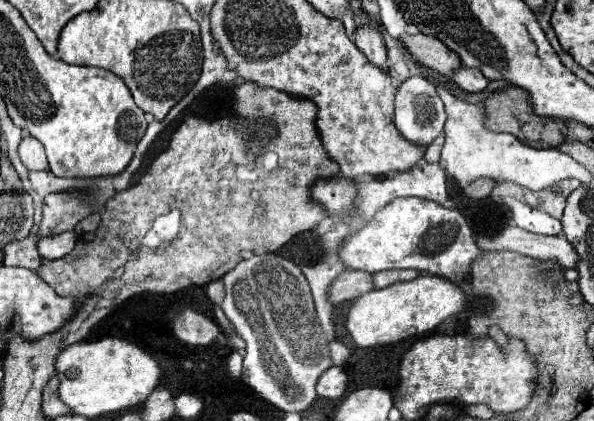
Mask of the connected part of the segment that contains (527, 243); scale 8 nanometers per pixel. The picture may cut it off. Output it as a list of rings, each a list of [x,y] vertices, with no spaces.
[[[512,225],[504,227],[496,237],[476,237],[476,243],[484,251],[518,251],[532,259],[556,261],[562,267],[576,267],[578,261],[574,247],[564,239],[564,235],[534,235]]]

